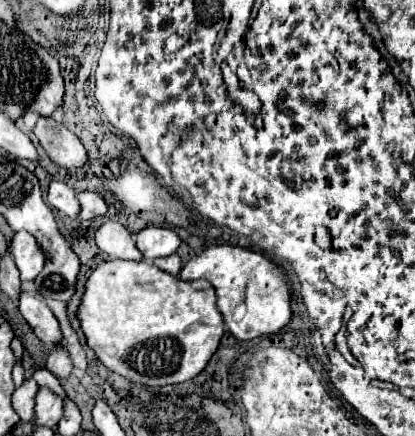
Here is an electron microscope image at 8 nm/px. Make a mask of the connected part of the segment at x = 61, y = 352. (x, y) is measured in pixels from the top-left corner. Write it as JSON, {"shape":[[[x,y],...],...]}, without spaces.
{"shape":[[[52,347],[52,353],[46,361],[46,369],[56,375],[60,381],[66,381],[70,371],[72,371],[72,363],[68,359],[68,353],[64,347]]]}

